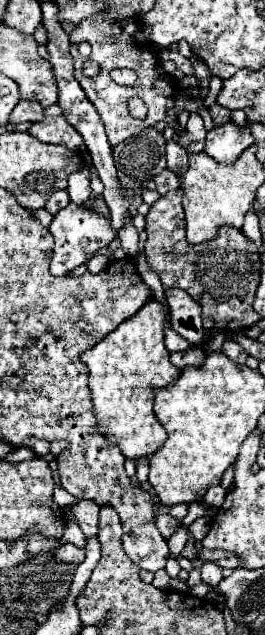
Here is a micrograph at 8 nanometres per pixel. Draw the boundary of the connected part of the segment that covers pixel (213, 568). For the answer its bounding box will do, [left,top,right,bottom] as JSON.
[202,563,222,587]

